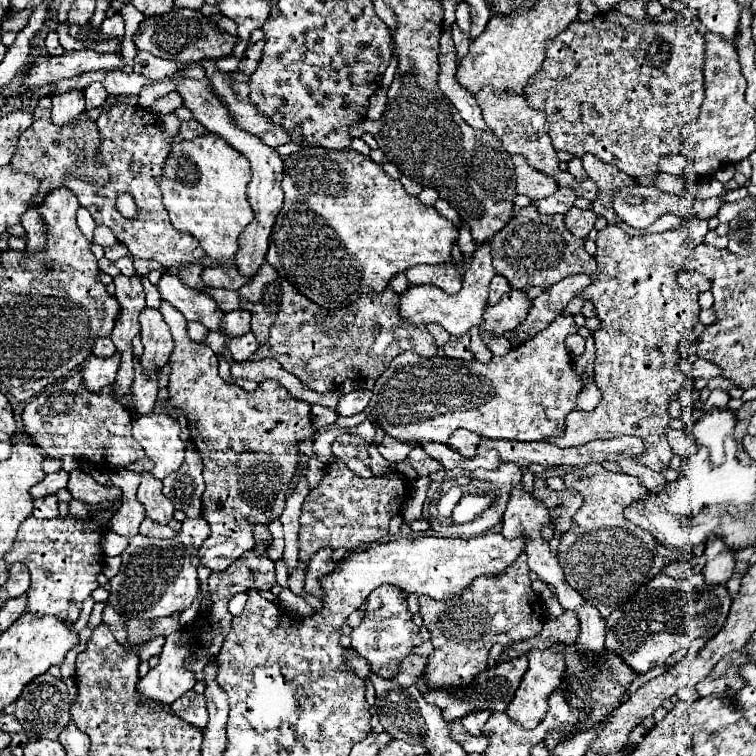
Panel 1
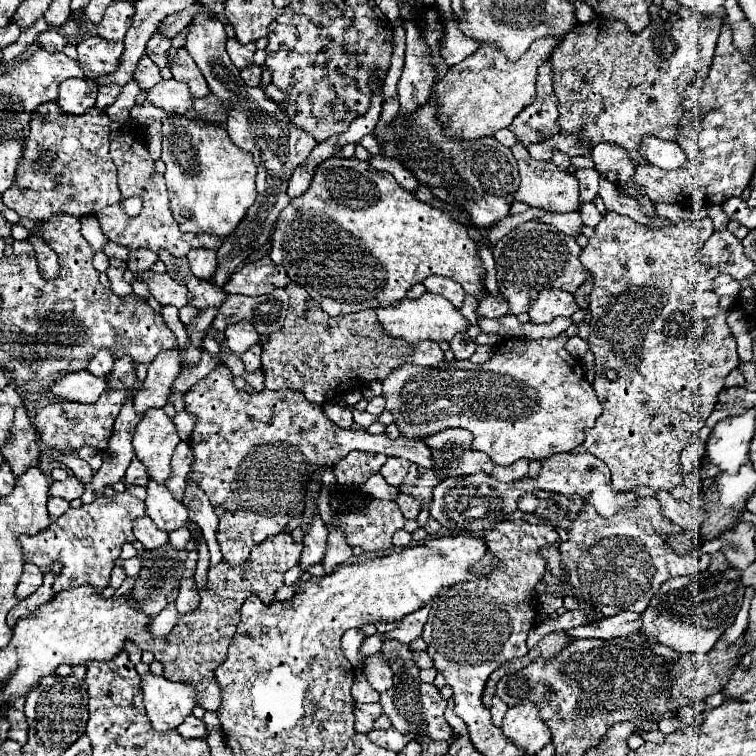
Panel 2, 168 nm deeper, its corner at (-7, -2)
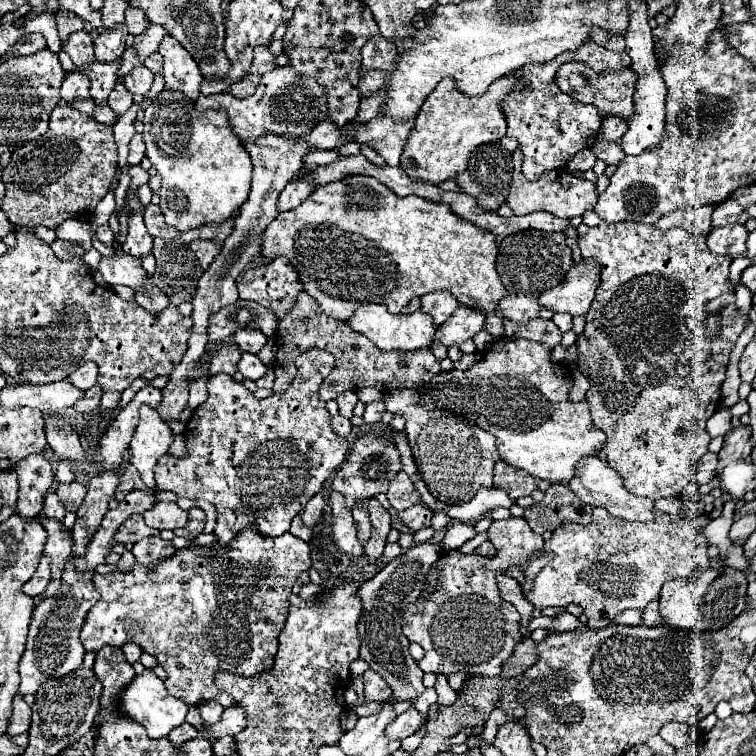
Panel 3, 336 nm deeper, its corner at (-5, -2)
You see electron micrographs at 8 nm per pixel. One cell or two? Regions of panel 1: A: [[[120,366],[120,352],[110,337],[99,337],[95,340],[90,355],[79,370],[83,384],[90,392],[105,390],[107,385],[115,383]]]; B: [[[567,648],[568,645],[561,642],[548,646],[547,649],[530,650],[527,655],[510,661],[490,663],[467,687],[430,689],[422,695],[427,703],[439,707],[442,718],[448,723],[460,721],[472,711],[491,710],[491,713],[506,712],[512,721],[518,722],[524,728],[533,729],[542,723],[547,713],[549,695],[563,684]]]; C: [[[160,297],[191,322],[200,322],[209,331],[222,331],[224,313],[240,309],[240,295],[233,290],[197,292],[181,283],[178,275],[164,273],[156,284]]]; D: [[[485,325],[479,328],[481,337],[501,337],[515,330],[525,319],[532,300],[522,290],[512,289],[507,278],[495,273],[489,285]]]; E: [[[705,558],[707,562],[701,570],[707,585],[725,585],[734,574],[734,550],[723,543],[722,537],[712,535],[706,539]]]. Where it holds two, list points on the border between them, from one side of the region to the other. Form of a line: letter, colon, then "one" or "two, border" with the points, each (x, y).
A: two, border (115, 350), (107, 357), (92, 354)
B: two, border (526, 655), (526, 669), (518, 683), (514, 696), (506, 707), (506, 711)
C: two, border (203, 292), (208, 293), (216, 301), (217, 307), (223, 313)
D: two, border (511, 288), (494, 304), (488, 305)
E: one

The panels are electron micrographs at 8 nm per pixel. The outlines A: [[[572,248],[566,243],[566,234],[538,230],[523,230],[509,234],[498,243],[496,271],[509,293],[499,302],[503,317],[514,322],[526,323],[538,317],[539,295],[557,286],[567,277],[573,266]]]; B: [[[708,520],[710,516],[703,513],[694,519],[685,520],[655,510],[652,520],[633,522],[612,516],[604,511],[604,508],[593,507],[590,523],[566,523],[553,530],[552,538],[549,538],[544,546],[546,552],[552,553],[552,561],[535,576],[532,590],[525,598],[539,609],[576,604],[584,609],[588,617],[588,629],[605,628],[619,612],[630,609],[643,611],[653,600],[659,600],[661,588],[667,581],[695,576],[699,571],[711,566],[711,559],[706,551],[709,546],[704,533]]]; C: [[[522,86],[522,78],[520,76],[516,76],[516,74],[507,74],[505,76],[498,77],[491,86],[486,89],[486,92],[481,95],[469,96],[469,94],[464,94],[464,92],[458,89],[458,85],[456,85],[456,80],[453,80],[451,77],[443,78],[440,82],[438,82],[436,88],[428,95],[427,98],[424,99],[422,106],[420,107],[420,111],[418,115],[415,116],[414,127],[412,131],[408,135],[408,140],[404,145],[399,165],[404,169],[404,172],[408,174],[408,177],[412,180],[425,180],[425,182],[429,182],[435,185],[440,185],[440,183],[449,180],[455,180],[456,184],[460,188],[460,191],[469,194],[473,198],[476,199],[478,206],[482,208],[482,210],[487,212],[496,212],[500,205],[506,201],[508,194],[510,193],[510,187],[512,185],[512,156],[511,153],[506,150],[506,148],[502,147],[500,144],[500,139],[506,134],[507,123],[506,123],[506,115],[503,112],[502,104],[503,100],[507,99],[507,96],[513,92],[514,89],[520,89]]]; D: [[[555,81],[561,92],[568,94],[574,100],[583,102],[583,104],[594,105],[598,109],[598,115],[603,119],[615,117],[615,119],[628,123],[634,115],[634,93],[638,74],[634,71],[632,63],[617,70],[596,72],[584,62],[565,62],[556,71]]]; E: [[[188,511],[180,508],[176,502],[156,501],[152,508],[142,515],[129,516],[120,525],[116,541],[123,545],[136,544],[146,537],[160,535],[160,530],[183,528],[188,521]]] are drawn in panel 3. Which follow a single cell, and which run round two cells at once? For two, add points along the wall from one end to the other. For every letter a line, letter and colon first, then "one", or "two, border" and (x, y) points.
A: one
B: one
C: two, border (499, 141), (481, 143), (470, 154), (466, 166), (455, 179)
D: one
E: two, border (140, 515), (148, 525), (155, 527), (159, 531)

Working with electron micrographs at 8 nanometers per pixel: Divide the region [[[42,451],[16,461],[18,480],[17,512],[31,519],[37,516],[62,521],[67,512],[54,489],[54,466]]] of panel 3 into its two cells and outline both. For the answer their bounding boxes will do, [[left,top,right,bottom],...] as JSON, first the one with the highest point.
[[16,451,55,519],[43,489,67,521]]

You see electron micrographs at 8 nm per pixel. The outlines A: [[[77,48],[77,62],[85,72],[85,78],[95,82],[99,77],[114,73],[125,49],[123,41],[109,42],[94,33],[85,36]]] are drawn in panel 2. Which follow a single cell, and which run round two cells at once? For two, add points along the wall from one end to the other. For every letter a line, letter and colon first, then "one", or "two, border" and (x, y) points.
A: one

